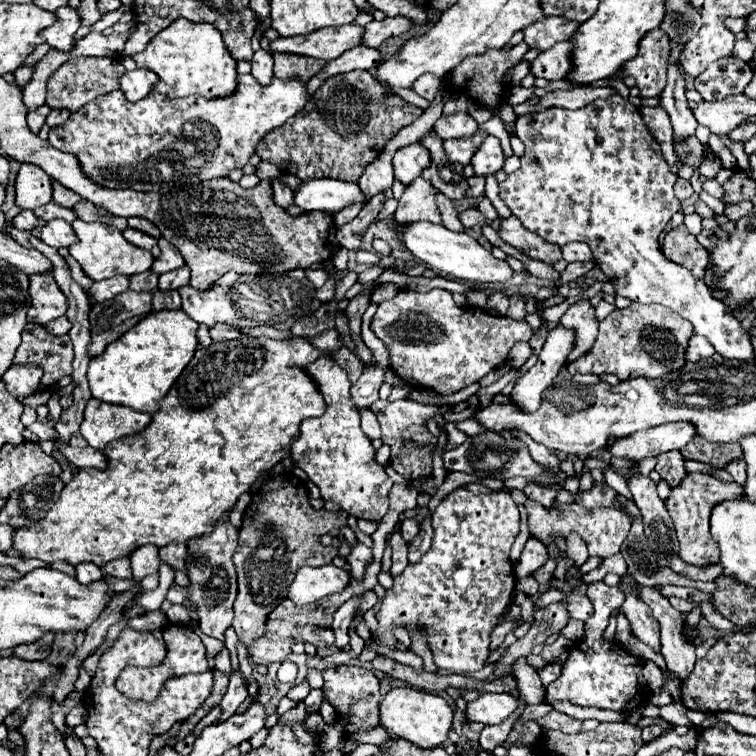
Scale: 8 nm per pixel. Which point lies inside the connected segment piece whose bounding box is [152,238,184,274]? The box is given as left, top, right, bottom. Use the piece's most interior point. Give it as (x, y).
(170, 259)

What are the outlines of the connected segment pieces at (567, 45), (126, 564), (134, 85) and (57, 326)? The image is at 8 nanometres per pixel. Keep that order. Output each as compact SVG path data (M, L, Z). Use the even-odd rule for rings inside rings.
M560 42L544 52L536 60L530 62L530 72L536 78L546 80L562 80L572 70L572 42Z
M120 558L116 562L108 562L104 568L102 568L102 574L108 574L108 576L116 576L116 578L130 578L130 560L128 558Z
M136 68L132 72L126 72L122 78L120 78L120 88L124 92L124 96L132 102L138 102L142 100L144 96L148 96L148 92L154 88L158 76L152 74L150 70L144 70L144 68Z
M60 316L60 318L56 318L56 320L52 320L52 322L48 322L48 324L46 324L46 330L48 330L48 332L52 332L52 334L56 334L56 336L66 334L70 328L72 328L72 324L68 322L68 318L66 318L66 316Z

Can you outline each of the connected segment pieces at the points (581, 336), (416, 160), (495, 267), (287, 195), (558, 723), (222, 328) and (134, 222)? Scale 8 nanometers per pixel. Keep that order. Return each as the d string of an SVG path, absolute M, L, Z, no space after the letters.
M580 298L578 302L570 304L570 308L560 318L560 322L576 332L576 346L568 356L568 362L572 362L582 354L586 354L596 340L596 332L598 332L596 308L590 304L588 298Z
M416 142L416 144L408 144L400 150L396 150L392 162L394 162L394 176L402 184L408 186L414 178L418 178L422 174L424 168L428 168L430 156L428 156L428 150L424 148L424 144Z
M392 220L392 228L400 230L404 234L404 244L406 248L426 266L448 274L456 280L466 280L466 282L482 282L482 284L496 284L496 282L506 282L514 276L514 270L506 260L498 260L492 256L492 252L484 246L478 244L476 238L472 238L466 232L452 232L444 228L442 224L432 224L432 222L416 222L410 226L400 226Z
M278 178L272 180L274 184L274 196L276 196L276 204L282 208L290 208L294 204L292 200L292 190L288 186L284 186L284 182L280 182Z
M552 710L550 714L546 714L544 718L536 720L542 728L548 728L548 730L560 730L564 734L576 734L582 730L582 720L576 720L568 714L562 714L562 712L556 712Z
M214 324L210 328L210 338L212 340L232 340L232 338L240 338L240 330L236 330L234 326L226 326L226 324Z
M128 218L128 226L140 230L140 232L152 236L152 238L160 238L160 230L146 218Z

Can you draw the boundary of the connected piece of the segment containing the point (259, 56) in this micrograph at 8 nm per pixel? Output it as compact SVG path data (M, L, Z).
M256 50L250 64L252 64L252 72L250 72L250 74L252 74L262 86L270 84L270 80L272 80L272 66L274 66L272 54L266 52L266 50Z

